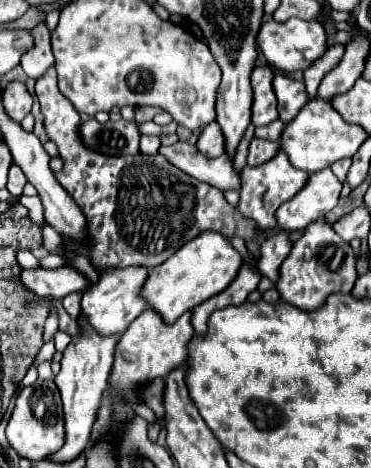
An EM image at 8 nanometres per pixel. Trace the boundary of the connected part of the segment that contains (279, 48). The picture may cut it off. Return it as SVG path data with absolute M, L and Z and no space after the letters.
M289 18L287 22L269 20L269 22L263 22L259 28L257 46L267 58L267 62L275 64L281 70L287 70L287 72L307 70L327 50L327 34L323 24L315 20L301 20L301 18Z

